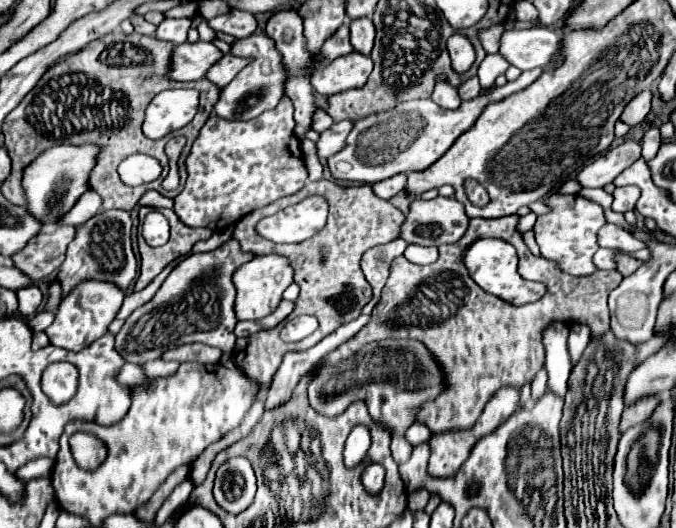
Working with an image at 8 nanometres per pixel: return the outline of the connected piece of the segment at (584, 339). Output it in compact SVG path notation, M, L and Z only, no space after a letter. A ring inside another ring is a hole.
M573 325L569 329L569 339L567 339L567 347L571 353L571 365L575 365L581 359L581 353L585 351L589 343L589 327L587 325Z

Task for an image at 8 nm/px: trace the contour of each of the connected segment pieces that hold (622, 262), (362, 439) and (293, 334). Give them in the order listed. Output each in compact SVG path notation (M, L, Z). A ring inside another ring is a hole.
M621 255L621 257L617 259L617 271L619 271L623 277L635 273L641 265L643 265L643 261L639 261L639 259L631 257L631 255Z
M357 425L345 441L345 451L343 451L345 467L351 469L363 463L367 457L367 451L369 451L369 429L365 425Z
M303 315L303 317L295 317L295 319L287 321L283 331L281 331L281 335L289 343L297 343L297 341L305 339L307 335L311 335L315 329L317 329L317 319Z

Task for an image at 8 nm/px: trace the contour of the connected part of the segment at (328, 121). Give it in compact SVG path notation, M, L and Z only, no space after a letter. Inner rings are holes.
M319 109L319 111L315 113L315 117L313 117L313 129L315 129L317 133L323 133L323 131L329 129L331 125L333 125L333 119L327 115L327 111Z

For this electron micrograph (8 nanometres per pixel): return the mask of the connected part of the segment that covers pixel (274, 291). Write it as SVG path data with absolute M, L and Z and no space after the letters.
M259 255L257 259L241 265L235 275L233 283L237 287L235 299L235 315L239 321L257 321L273 313L281 303L283 291L293 283L293 269L285 257L279 255Z

